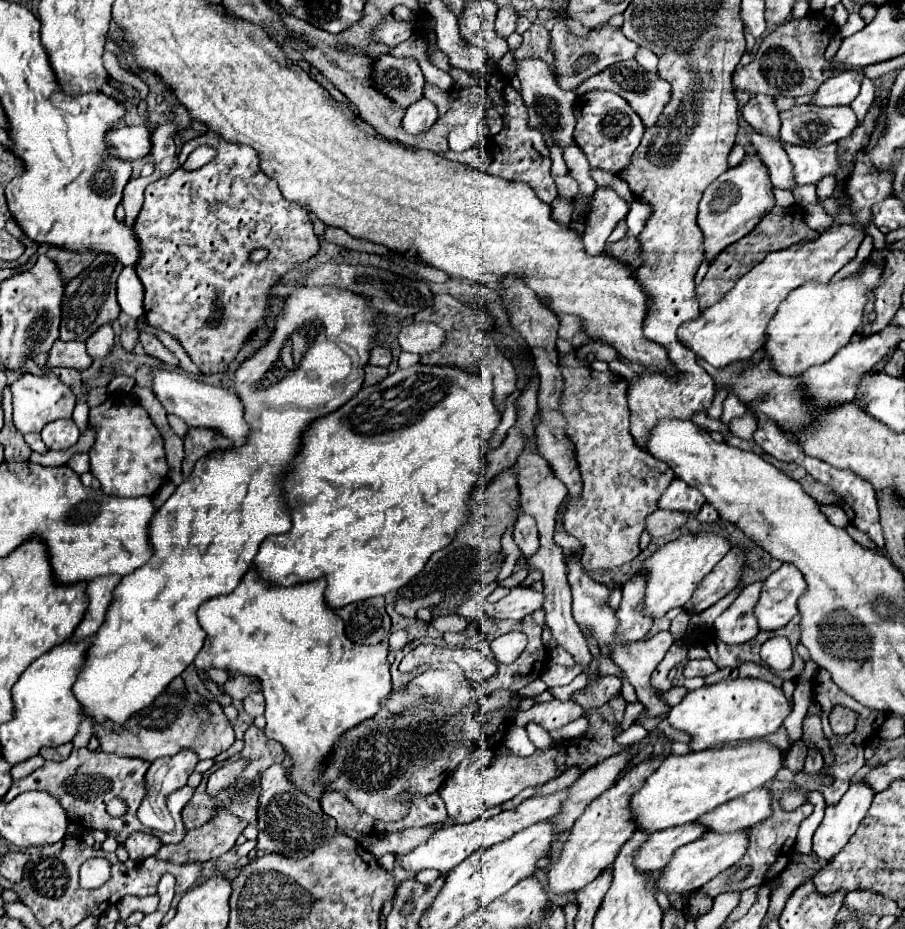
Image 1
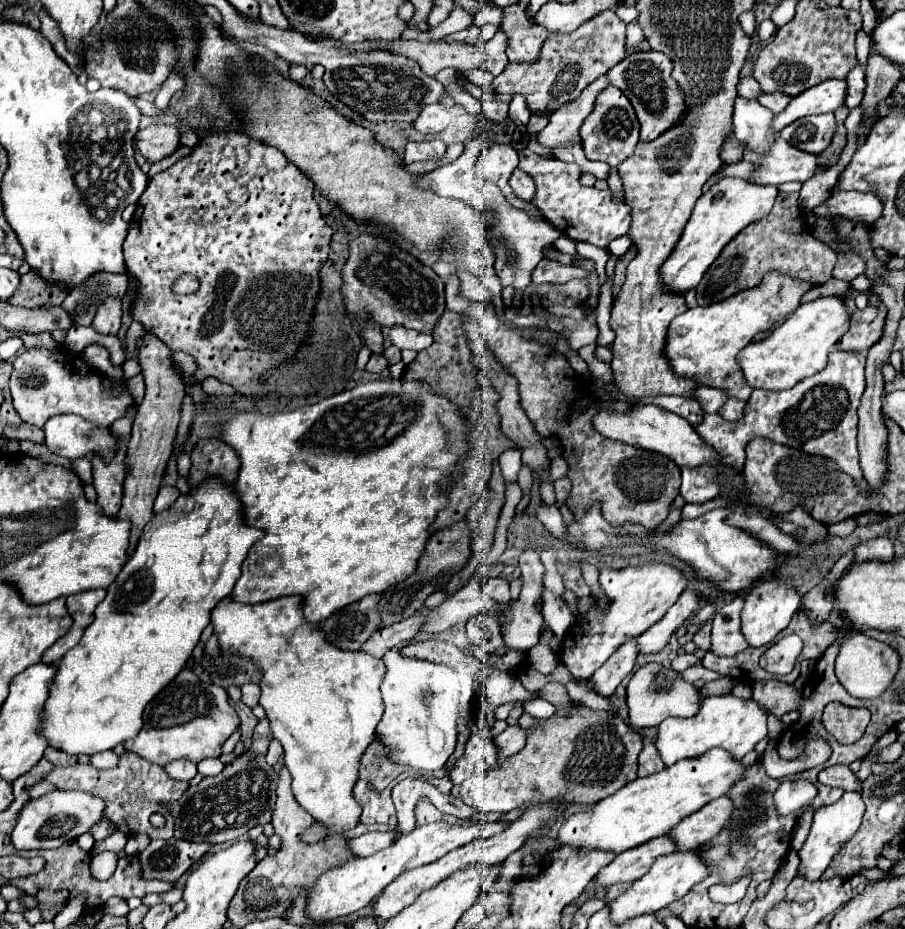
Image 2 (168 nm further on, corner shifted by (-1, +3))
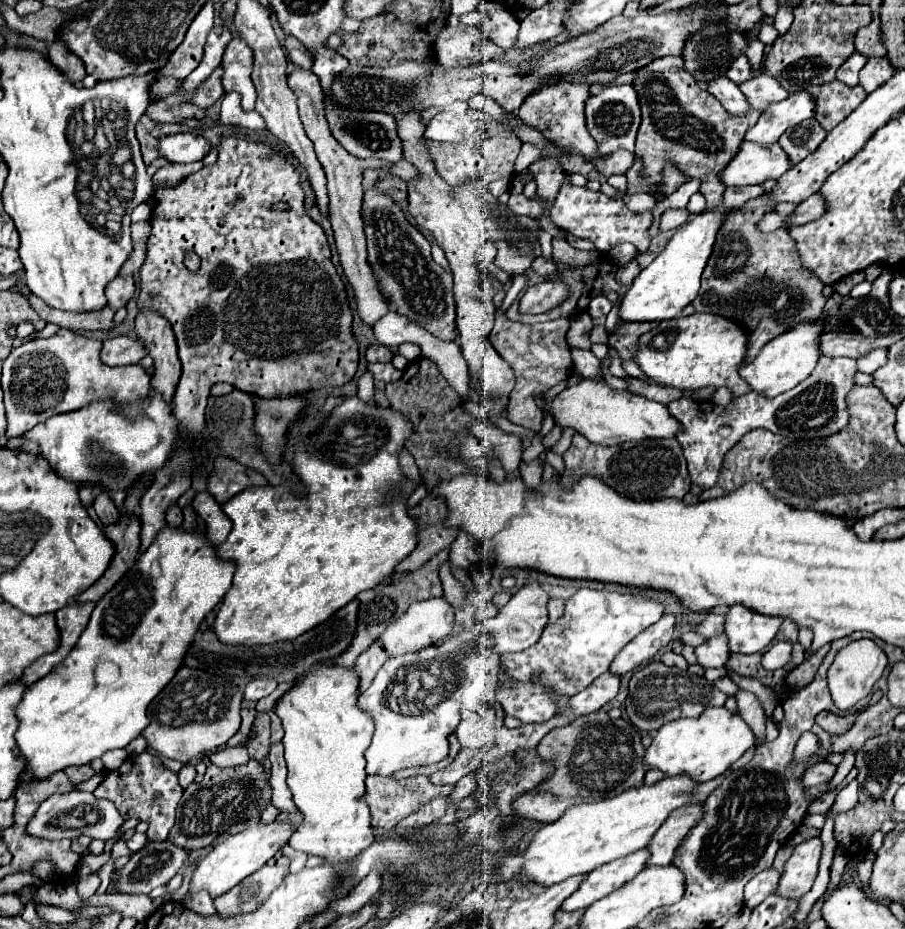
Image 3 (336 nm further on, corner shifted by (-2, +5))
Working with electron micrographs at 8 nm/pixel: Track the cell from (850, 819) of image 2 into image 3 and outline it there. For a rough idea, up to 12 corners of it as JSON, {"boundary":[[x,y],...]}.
{"boundary":[[820,837],[800,843],[776,893],[800,899],[818,875]]}

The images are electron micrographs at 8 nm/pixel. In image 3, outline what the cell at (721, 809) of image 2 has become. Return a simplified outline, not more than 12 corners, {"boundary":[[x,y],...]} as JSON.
{"boundary":[[702,805],[676,809],[648,845],[648,865],[670,865],[702,821]]}

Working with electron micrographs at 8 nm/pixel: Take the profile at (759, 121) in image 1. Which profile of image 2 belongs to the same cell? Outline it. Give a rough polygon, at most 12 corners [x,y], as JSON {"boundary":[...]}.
{"boundary":[[753,75],[739,79],[737,93],[757,99],[761,87]]}

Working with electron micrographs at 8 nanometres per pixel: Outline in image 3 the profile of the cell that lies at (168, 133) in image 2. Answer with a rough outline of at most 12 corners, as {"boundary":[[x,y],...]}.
{"boundary":[[196,133],[158,137],[158,153],[172,163],[200,161],[210,141]]}

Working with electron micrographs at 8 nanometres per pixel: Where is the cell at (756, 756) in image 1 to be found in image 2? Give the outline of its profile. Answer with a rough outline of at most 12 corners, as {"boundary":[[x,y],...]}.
{"boundary":[[723,749],[677,761],[569,815],[557,843],[621,853],[725,795]]}

